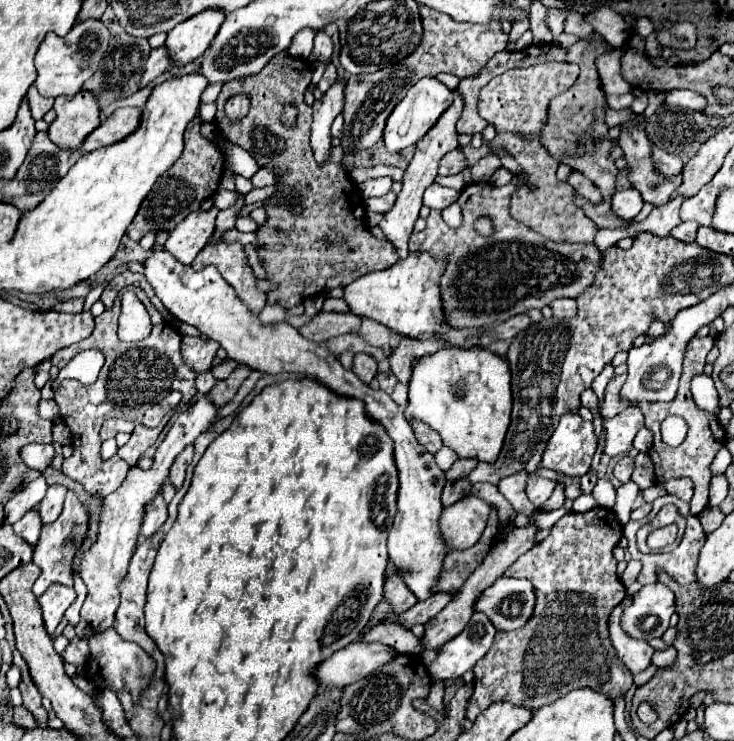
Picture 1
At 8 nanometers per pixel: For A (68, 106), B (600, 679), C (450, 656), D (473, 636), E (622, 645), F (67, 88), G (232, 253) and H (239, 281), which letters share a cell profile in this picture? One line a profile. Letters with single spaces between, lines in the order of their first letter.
A
B
C D
E
F
G H

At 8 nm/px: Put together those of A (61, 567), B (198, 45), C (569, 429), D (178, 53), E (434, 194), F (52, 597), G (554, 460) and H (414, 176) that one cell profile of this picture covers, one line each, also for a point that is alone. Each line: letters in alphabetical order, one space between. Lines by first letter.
A
B D
C G
E
F
H

